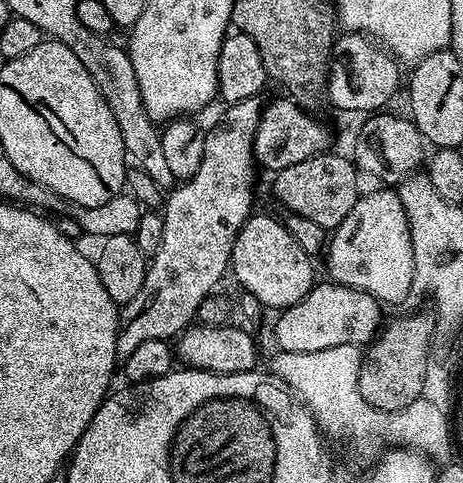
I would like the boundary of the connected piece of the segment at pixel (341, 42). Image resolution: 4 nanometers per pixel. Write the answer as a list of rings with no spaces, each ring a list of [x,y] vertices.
[[[345,32],[334,41],[332,61],[329,64],[329,76],[327,83],[327,98],[334,102],[341,110],[369,110],[377,112],[385,106],[397,94],[397,89],[402,89],[403,74],[402,67],[396,58],[388,50],[382,48],[374,39],[356,32]]]

